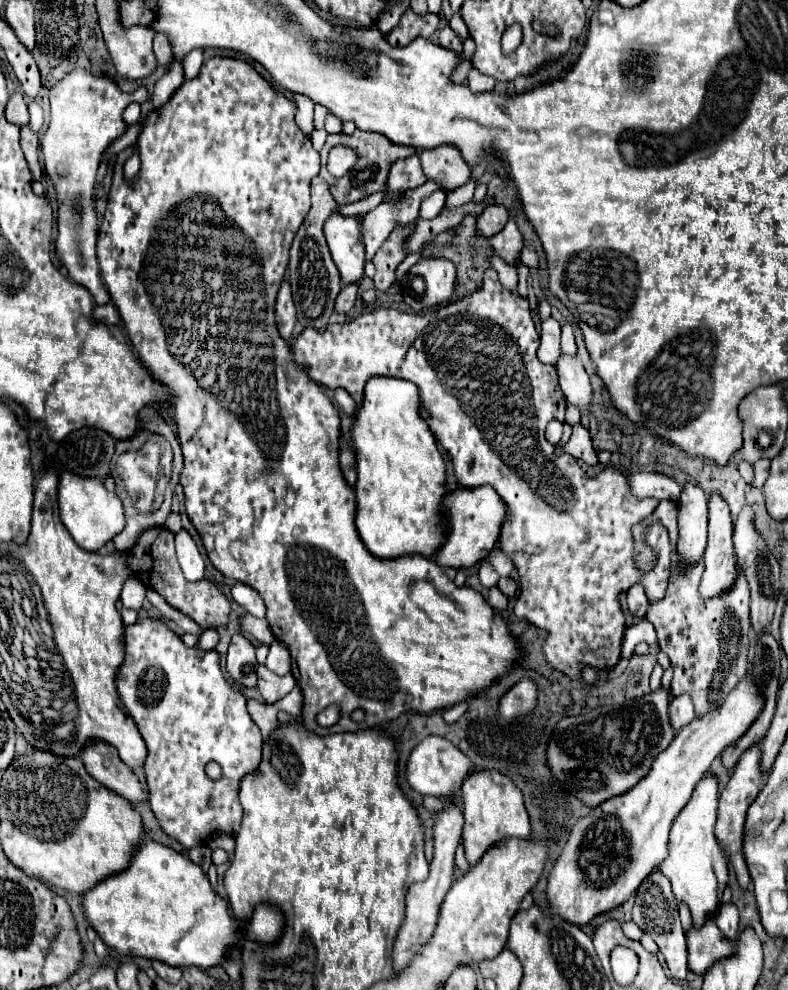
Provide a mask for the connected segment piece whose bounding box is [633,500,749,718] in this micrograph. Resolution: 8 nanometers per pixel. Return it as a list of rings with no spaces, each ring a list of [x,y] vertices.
[[[661,500],[655,512],[639,526],[635,526],[633,536],[645,536],[647,528],[655,522],[663,524],[671,540],[671,578],[667,592],[661,600],[649,604],[647,620],[653,622],[661,650],[669,656],[673,666],[671,692],[675,696],[689,694],[695,706],[695,714],[701,718],[713,708],[725,702],[725,696],[747,676],[749,668],[749,582],[743,570],[737,572],[737,584],[725,592],[725,596],[713,596],[713,600],[701,600],[699,582],[705,570],[703,558],[697,564],[683,566],[677,556],[677,504],[673,500]]]

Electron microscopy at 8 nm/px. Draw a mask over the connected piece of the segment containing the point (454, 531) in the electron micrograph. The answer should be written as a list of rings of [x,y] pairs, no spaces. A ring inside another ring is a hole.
[[[491,486],[479,488],[457,488],[447,492],[441,502],[441,510],[447,522],[445,544],[433,554],[433,560],[441,568],[471,568],[473,564],[487,558],[487,554],[495,548],[501,524],[505,520],[505,504],[499,494]]]

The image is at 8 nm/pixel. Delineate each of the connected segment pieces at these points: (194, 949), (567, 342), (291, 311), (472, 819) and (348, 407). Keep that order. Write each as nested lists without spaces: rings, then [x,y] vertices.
[[[143,840],[135,848],[129,866],[123,872],[111,874],[87,890],[81,906],[89,926],[93,926],[97,936],[119,956],[137,956],[161,960],[169,966],[197,966],[205,970],[221,964],[229,946],[237,942],[235,930],[239,930],[239,924],[229,914],[225,900],[211,888],[201,866],[193,864],[185,854],[153,840]]]
[[[563,324],[563,328],[561,328],[561,350],[565,354],[577,356],[577,346],[575,346],[575,338],[573,338],[571,324]]]
[[[289,282],[281,284],[281,290],[277,294],[277,306],[275,306],[275,316],[277,316],[277,328],[279,334],[291,342],[291,334],[293,334],[293,326],[295,326],[295,304],[291,298],[291,286]]]
[[[489,770],[469,772],[461,786],[461,804],[465,818],[463,848],[465,848],[465,858],[471,866],[475,866],[479,858],[485,854],[485,850],[491,848],[501,838],[505,836],[527,838],[531,834],[529,816],[523,806],[521,790],[513,784],[513,780],[501,776],[501,772],[489,772]]]
[[[337,388],[337,390],[335,390],[335,400],[337,400],[339,408],[341,408],[347,416],[353,416],[353,412],[357,410],[357,404],[353,402],[353,398],[351,398],[347,392],[343,392],[341,388]]]

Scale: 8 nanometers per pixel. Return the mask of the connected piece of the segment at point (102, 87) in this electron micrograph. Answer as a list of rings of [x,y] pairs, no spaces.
[[[73,70],[51,88],[51,124],[43,136],[43,160],[47,174],[55,186],[59,202],[59,238],[57,254],[63,266],[69,270],[69,278],[85,286],[97,304],[109,302],[109,294],[99,276],[99,264],[95,256],[97,222],[93,206],[95,172],[101,162],[103,150],[125,134],[127,124],[123,110],[131,102],[139,102],[137,92],[121,92],[109,78],[93,76],[87,70]]]

